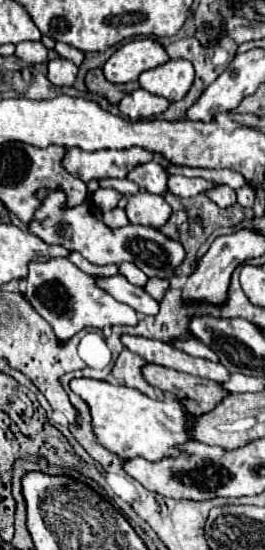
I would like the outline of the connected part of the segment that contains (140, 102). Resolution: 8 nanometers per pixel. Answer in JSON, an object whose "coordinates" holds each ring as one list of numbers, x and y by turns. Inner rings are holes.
{"coordinates":[[136,90,132,94,126,94,122,98,122,102,118,104,120,112,130,118,130,120,138,120,138,118,152,118,162,114,166,108,170,106,170,102,166,98,154,96,146,90]]}

